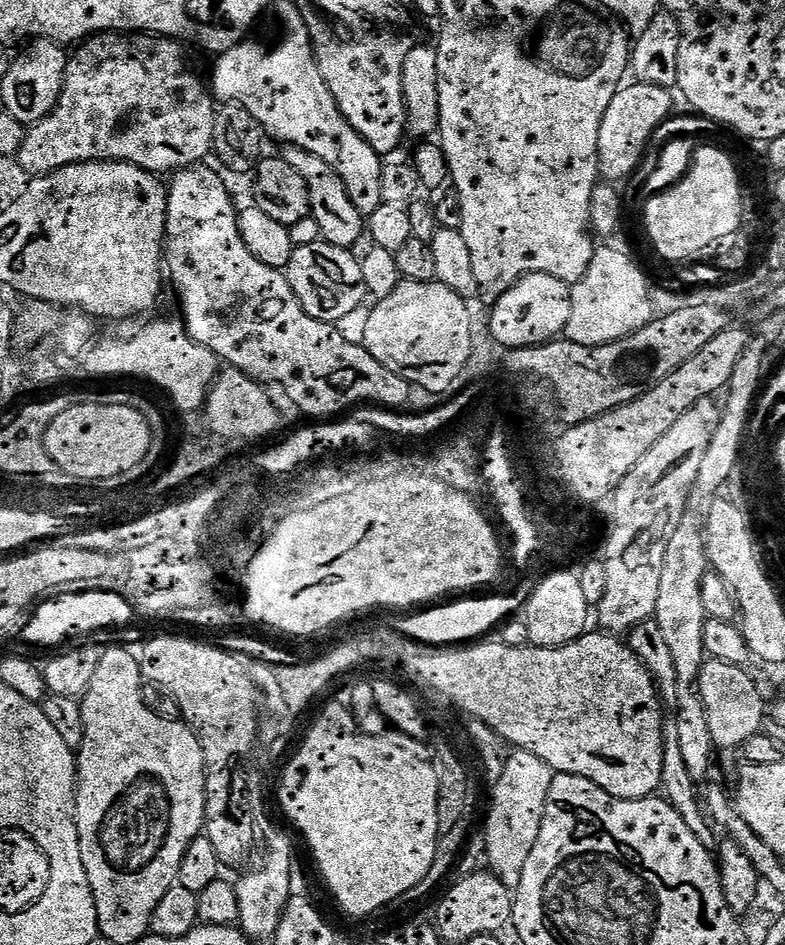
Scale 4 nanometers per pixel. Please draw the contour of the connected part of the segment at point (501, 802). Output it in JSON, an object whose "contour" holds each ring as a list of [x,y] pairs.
{"contour":[[[516,750],[511,753],[501,777],[492,788],[492,809],[488,812],[488,825],[484,828],[484,844],[488,847],[488,860],[492,863],[489,864],[491,871],[502,877],[505,884],[509,886],[520,883],[520,875],[526,866],[526,860],[530,858],[530,852],[534,850],[534,844],[538,842],[553,775],[552,767],[542,762],[542,758],[529,752]]]}

